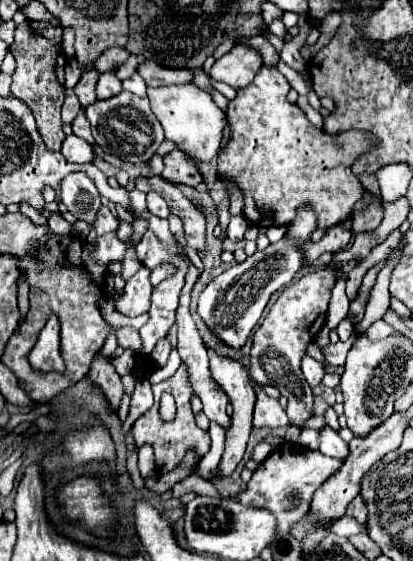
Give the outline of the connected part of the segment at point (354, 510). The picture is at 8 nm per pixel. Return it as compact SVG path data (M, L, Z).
M356 497L356 499L348 505L346 515L354 517L358 523L364 523L364 521L366 521L366 505L364 505L364 501L362 501L360 497Z

